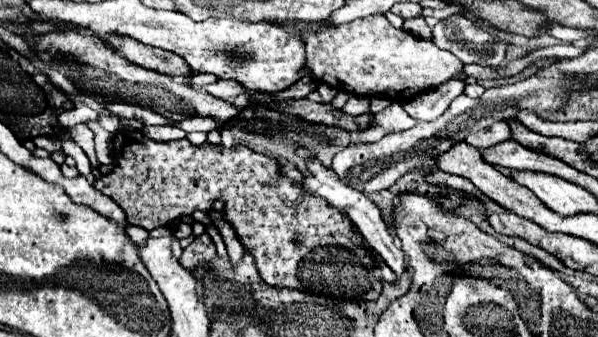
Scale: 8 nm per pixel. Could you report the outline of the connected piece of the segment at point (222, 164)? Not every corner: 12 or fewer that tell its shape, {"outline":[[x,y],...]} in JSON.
{"outline":[[119,129],[93,185],[147,231],[225,203],[273,287],[375,301],[341,211],[245,145]]}

